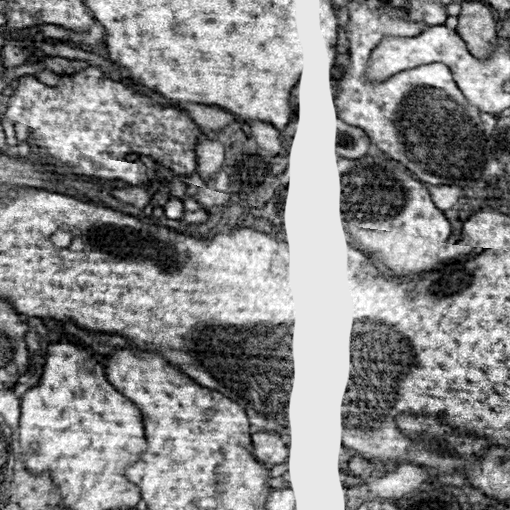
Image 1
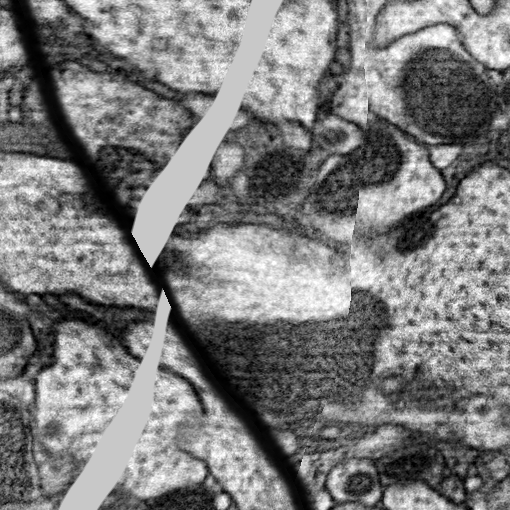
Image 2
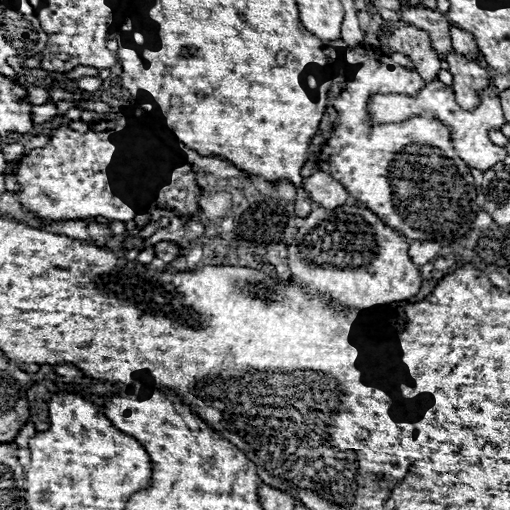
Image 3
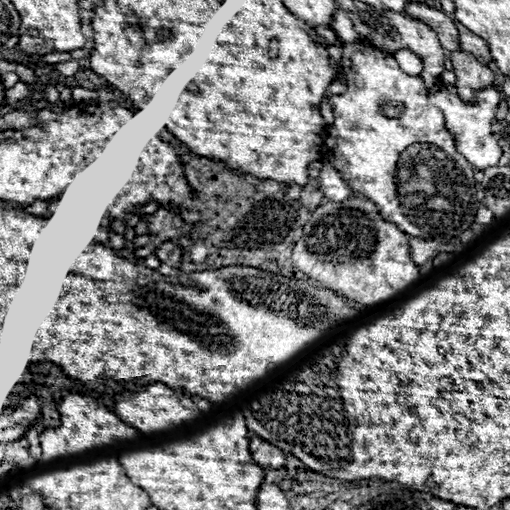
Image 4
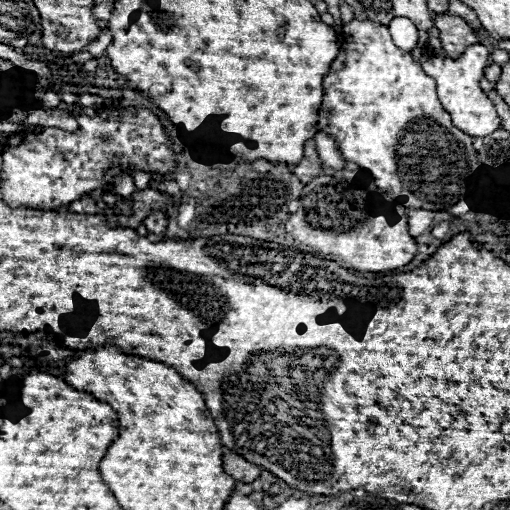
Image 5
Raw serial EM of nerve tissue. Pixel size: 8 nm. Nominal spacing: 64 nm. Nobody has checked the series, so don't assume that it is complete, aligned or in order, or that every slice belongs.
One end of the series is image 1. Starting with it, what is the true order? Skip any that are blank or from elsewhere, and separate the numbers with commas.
1, 2, 3, 4, 5

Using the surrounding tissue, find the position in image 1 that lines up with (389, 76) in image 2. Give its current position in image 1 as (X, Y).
(387, 110)

